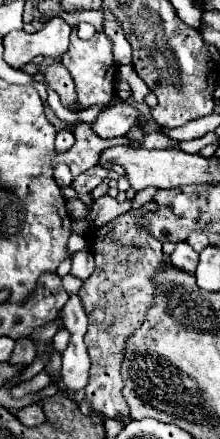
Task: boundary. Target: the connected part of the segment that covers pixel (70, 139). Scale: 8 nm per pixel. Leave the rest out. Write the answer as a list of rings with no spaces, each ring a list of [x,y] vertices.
[[[60,130],[57,132],[55,139],[55,150],[57,150],[57,154],[65,153],[74,143],[74,135],[69,130]]]

